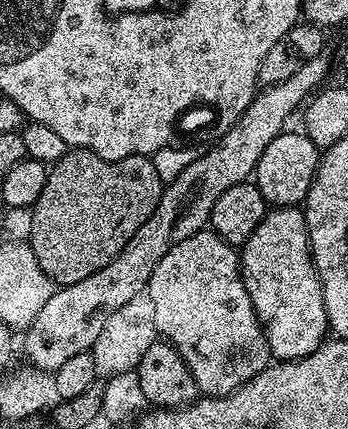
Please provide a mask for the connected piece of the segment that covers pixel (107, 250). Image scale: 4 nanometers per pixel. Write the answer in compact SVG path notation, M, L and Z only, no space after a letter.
M75 148L49 165L44 190L29 213L28 243L51 285L81 282L108 266L156 210L163 187L148 156L105 160L95 152Z

